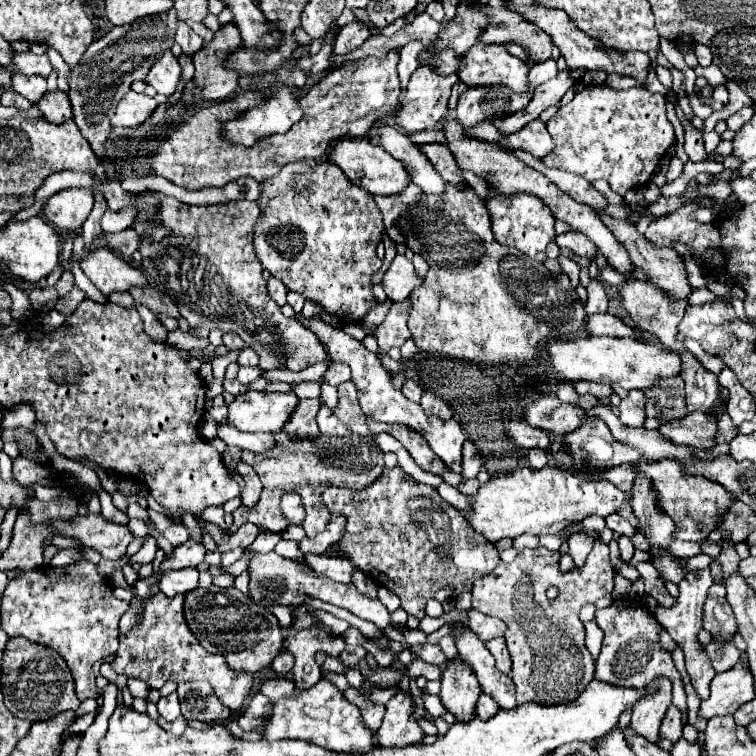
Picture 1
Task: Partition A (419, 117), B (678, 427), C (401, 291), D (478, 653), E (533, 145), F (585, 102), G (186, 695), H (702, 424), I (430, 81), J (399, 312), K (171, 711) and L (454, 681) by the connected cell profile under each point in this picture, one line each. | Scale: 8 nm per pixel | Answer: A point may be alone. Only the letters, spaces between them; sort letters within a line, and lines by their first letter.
A I
B H
C
D
E
F
G
J
K
L

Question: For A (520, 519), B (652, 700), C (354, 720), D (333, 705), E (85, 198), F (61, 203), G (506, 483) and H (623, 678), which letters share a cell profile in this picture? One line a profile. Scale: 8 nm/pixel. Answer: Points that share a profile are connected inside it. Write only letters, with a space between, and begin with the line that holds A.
A G
B
C D
E F
H

